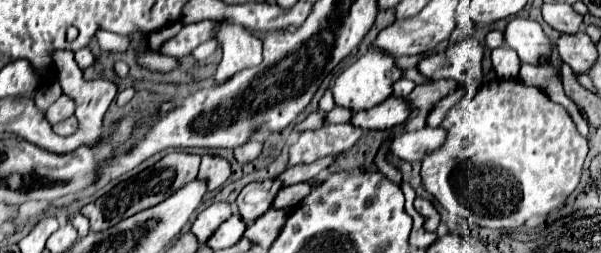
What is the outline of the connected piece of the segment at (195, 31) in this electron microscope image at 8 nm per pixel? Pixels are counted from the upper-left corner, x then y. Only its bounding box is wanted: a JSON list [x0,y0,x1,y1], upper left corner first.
[160,21,219,57]

